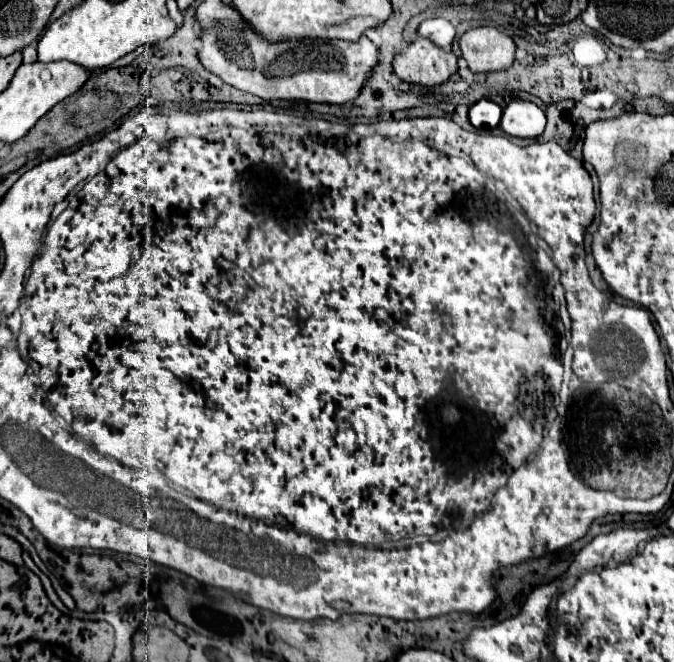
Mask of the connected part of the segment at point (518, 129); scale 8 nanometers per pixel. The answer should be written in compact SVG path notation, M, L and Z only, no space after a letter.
M511 101L503 109L501 129L515 137L539 137L545 129L545 113L531 101Z

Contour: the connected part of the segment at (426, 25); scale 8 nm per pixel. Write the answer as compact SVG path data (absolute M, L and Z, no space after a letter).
M441 17L423 21L423 23L419 25L417 33L423 35L423 37L429 37L433 43L441 45L443 49L451 49L451 43L453 43L453 39L455 39L455 35L457 35L455 25L453 25L451 21L447 21L447 19L441 19Z

